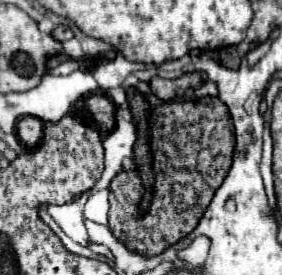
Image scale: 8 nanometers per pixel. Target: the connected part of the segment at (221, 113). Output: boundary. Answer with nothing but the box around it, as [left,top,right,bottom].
[110,97,234,255]

